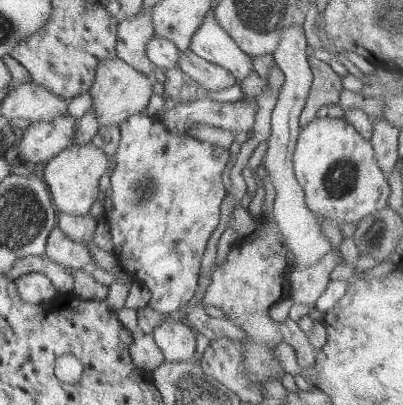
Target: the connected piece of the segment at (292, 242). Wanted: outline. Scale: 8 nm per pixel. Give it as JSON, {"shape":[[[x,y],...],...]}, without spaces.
{"shape":[[[302,25],[290,27],[283,31],[280,41],[272,53],[275,62],[284,72],[285,81],[280,88],[279,96],[271,115],[271,136],[268,138],[267,151],[263,155],[262,165],[267,178],[275,186],[275,198],[272,207],[275,225],[284,237],[285,246],[293,253],[294,268],[307,269],[318,263],[327,253],[332,251],[330,240],[321,231],[316,216],[308,210],[304,202],[304,190],[296,179],[292,163],[295,145],[298,139],[299,115],[305,106],[312,85],[312,70],[308,62],[308,46]]]}

